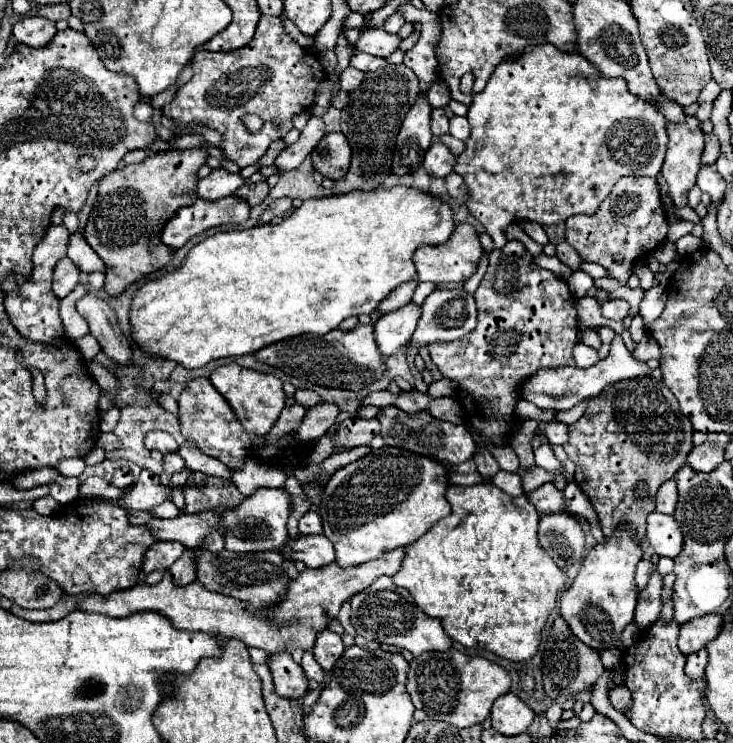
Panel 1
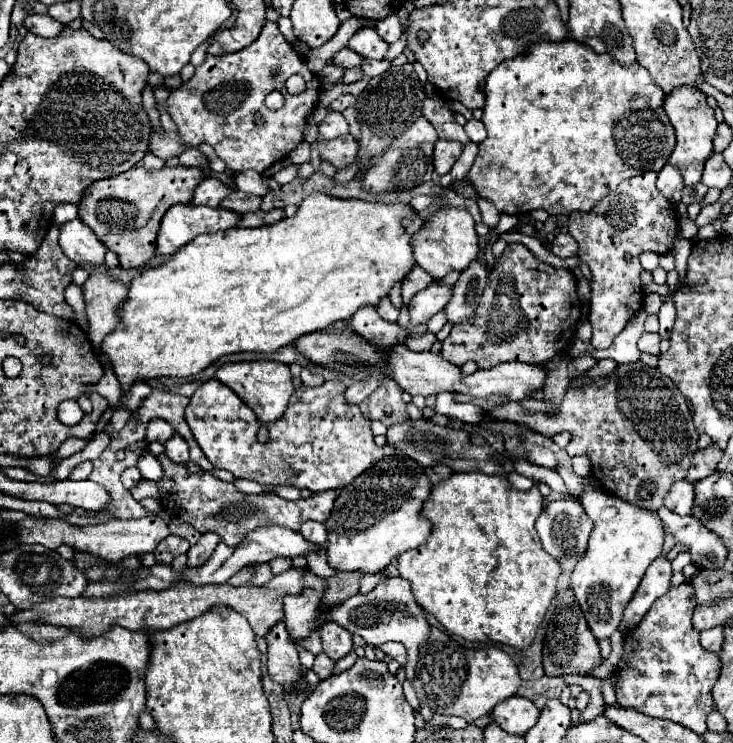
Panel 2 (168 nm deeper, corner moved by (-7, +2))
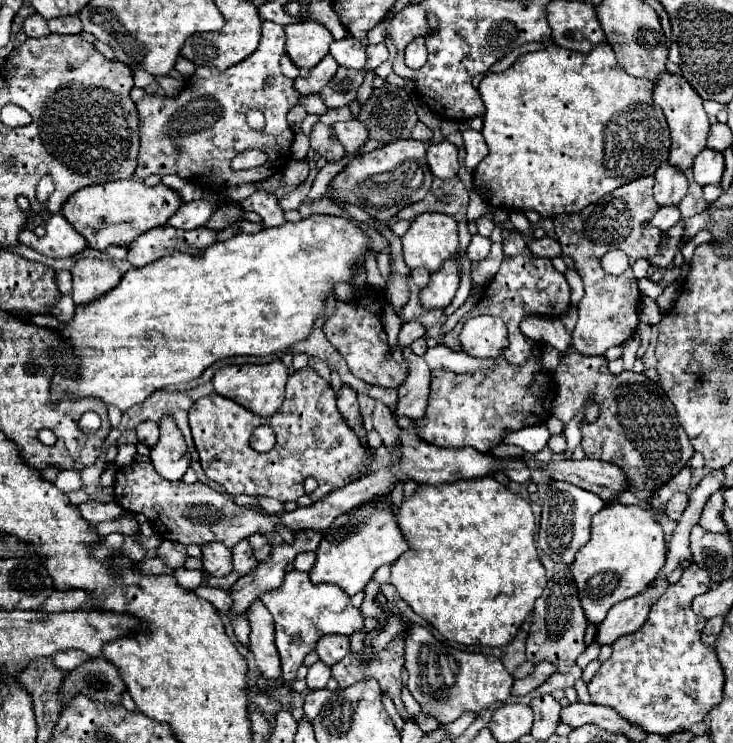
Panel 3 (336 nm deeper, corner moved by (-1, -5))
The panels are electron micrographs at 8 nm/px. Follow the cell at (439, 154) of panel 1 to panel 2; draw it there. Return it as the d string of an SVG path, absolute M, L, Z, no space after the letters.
M438 139L434 145L434 171L438 175L446 175L450 173L452 165L456 163L456 159L460 157L464 145L458 141L444 141Z

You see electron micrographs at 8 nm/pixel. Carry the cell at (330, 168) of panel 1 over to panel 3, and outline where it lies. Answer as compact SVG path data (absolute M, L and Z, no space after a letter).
M318 122L314 128L312 128L312 134L310 134L310 144L312 144L312 150L318 152L322 158L326 158L328 162L338 162L346 156L346 150L342 148L342 144L336 140L334 132L330 126Z

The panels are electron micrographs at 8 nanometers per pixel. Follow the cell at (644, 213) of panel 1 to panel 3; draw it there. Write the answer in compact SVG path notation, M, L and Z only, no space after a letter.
M654 176L642 180L632 180L622 188L610 192L600 202L586 206L578 214L554 216L554 230L562 252L570 256L576 264L576 272L584 282L584 298L578 304L578 322L572 332L572 346L582 356L602 356L612 346L622 346L638 326L638 308L642 294L638 290L638 280L632 270L626 270L620 276L606 274L600 260L606 252L620 248L628 254L634 264L638 258L652 258L662 244L662 230L654 226L644 226L658 210L658 204L652 196Z

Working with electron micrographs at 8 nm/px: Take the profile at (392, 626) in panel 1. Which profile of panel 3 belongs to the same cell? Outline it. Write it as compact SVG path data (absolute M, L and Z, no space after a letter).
M300 570L286 572L280 588L262 594L262 604L274 616L276 648L282 662L282 678L294 682L302 658L314 650L316 642L326 634L352 636L364 628L364 612L350 604L350 596L334 584L312 584L310 576Z

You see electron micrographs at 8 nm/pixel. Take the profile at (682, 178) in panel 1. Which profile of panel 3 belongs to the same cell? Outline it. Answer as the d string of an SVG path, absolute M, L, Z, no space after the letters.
M666 74L666 76L662 76L662 80L658 80L658 84L654 88L654 104L658 104L662 108L666 122L670 126L672 148L670 148L668 162L676 170L686 172L688 168L692 168L694 158L706 148L706 138L708 138L708 130L710 130L708 114L702 108L702 98L686 80L672 76L672 74Z

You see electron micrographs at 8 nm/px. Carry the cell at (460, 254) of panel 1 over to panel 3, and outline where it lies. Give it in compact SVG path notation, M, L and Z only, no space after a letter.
M420 214L402 236L402 246L404 262L410 270L426 268L428 272L438 272L446 260L452 260L458 254L458 222L448 214Z

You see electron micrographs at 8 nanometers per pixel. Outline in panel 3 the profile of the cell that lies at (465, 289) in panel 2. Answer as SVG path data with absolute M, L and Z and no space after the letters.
M480 234L472 236L472 242L470 242L468 250L466 250L466 254L468 254L468 260L470 260L472 264L478 264L478 262L482 262L482 260L488 256L488 252L490 252L490 244L492 244L492 242L490 242L488 238L480 236Z

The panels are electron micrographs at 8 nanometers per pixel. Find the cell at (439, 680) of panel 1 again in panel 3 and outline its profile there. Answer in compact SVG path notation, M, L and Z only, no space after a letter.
M384 612L384 614L386 614L386 624L382 632L378 632L376 638L372 639L371 644L376 650L383 650L398 634L404 636L406 670L410 674L408 690L422 706L424 714L434 716L442 724L448 724L466 712L482 714L490 706L504 704L512 696L514 678L508 674L508 670L502 666L498 658L444 646L424 626L406 622L406 618L402 618L396 612Z

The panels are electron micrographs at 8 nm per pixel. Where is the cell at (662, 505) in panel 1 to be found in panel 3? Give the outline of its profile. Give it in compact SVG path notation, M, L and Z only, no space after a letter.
M674 494L668 502L666 502L666 516L670 518L670 520L678 520L680 516L682 516L682 512L684 512L684 508L686 508L686 494Z

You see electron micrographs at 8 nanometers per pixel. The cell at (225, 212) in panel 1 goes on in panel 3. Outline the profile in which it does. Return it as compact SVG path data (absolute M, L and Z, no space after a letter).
M158 226L158 228L152 228L150 232L144 232L142 236L138 236L138 240L134 240L134 244L130 244L128 262L136 268L142 268L174 252L196 254L208 248L210 244L214 244L216 234L218 230L212 230L206 226L194 228L190 232L182 232L170 226Z

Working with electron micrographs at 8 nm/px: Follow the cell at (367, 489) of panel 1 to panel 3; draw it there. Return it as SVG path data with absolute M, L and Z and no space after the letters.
M384 494L370 502L364 502L362 506L338 516L332 522L316 550L316 564L310 570L310 580L314 584L320 582L336 584L352 596L366 588L378 566L396 562L396 558L406 550L408 540L404 538L398 526L398 514L394 512L390 494Z

